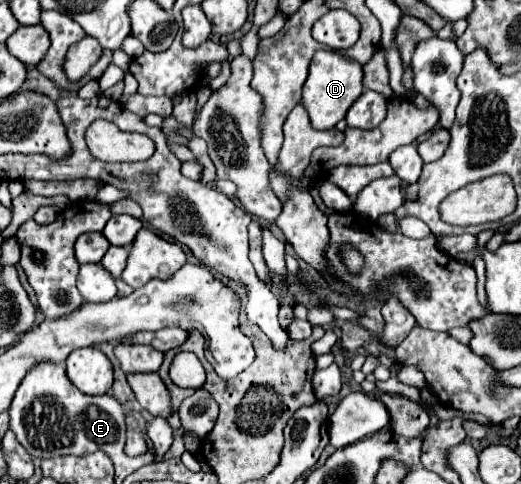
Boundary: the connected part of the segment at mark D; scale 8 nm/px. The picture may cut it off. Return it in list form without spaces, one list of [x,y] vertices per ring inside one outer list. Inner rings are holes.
[[[318,51],[312,57],[310,73],[302,89],[302,105],[306,107],[314,129],[334,129],[336,123],[346,117],[346,111],[362,95],[362,91],[362,67],[356,61],[334,51]]]

